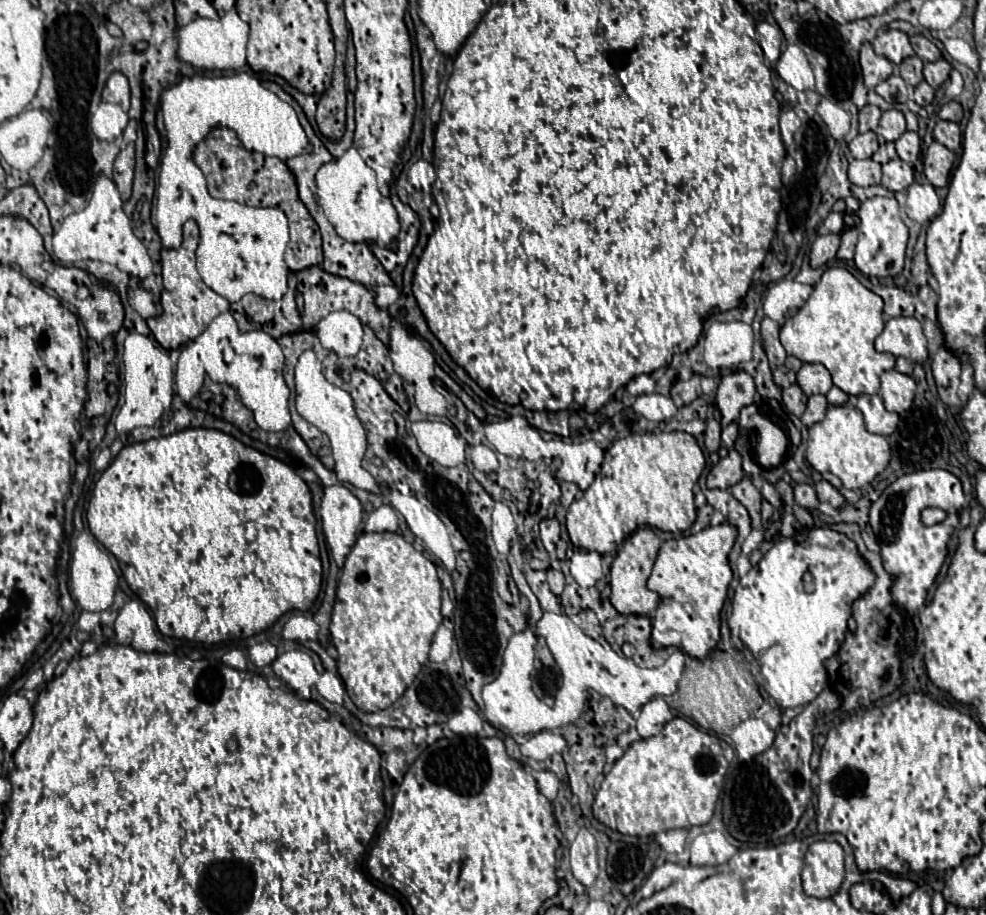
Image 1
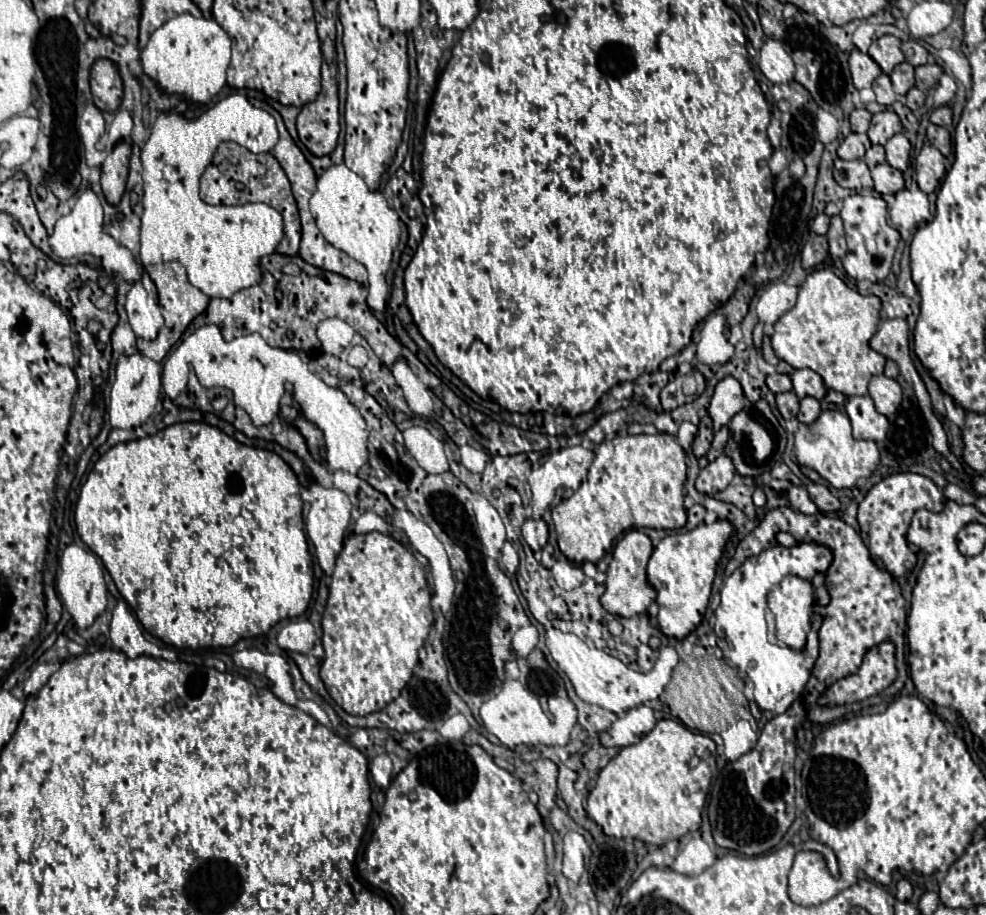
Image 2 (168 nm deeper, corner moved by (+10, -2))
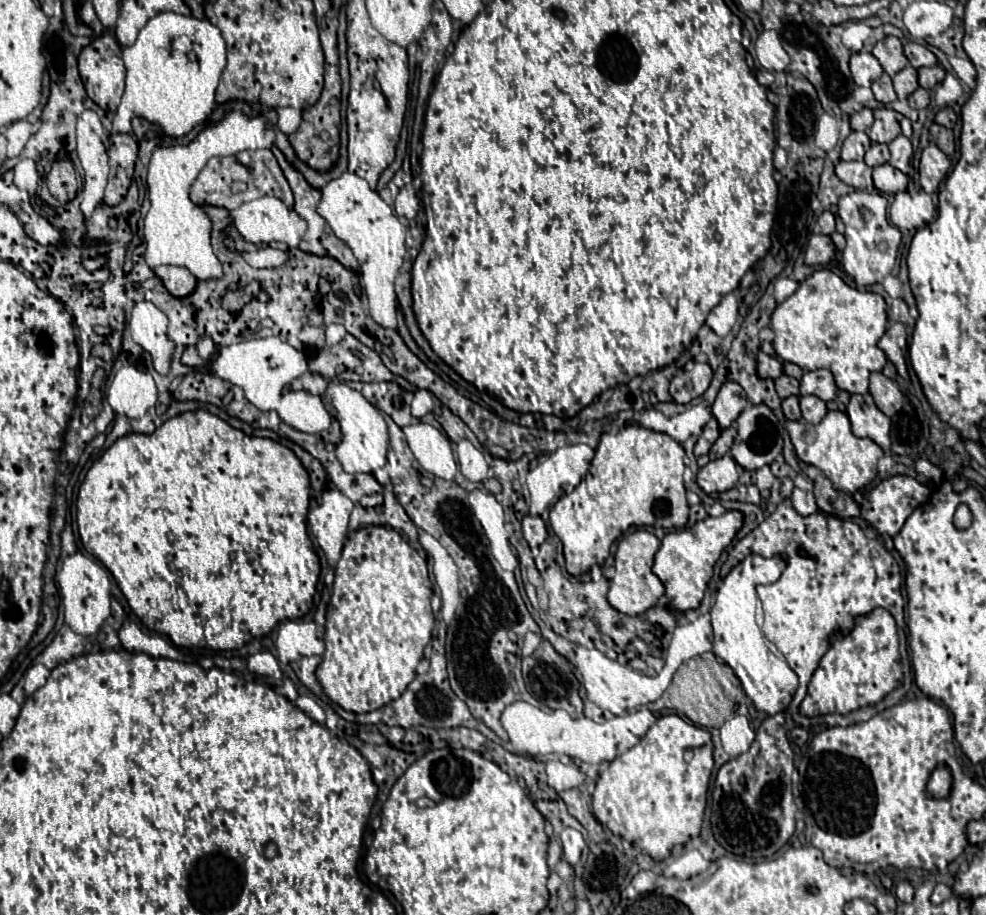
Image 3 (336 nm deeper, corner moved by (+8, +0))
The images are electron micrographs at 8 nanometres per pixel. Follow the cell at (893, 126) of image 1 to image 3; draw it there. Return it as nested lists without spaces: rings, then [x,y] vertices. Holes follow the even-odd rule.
[[[878,108],[874,110],[874,124],[868,130],[872,142],[890,144],[900,134],[900,114],[892,108]]]

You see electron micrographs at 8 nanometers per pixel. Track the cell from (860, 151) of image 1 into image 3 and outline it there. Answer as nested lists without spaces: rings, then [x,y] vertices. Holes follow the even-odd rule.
[[[852,132],[842,146],[842,160],[862,160],[864,158],[864,146],[858,140],[858,134]]]

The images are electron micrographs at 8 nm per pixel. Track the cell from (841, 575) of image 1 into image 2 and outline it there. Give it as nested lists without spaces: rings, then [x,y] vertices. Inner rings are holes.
[[[800,542],[792,548],[784,548],[780,544],[766,548],[758,556],[750,556],[744,560],[740,568],[726,580],[720,592],[720,606],[716,610],[714,632],[718,638],[718,648],[724,658],[748,674],[754,684],[754,700],[762,710],[770,710],[774,714],[784,714],[790,704],[802,694],[810,670],[818,658],[818,630],[822,624],[820,614],[812,614],[812,626],[806,638],[804,650],[788,648],[786,644],[772,644],[768,640],[766,626],[766,610],[768,610],[768,592],[772,586],[780,584],[780,580],[788,574],[796,574],[808,582],[812,582],[814,574],[826,574],[832,564],[832,550],[824,544],[816,542]]]

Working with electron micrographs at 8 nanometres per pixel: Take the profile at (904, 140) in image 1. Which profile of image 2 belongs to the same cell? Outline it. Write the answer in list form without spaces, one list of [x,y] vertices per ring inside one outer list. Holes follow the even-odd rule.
[[[896,134],[886,142],[886,162],[898,170],[906,170],[910,160],[910,142],[904,134]]]

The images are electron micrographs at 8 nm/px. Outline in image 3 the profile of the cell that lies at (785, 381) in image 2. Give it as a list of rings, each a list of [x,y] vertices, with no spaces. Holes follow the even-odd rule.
[[[782,374],[780,378],[774,380],[774,384],[776,384],[776,392],[778,392],[778,396],[780,396],[782,400],[788,398],[788,396],[798,396],[798,386],[800,386],[800,382],[798,382],[796,378],[790,378],[790,376]]]

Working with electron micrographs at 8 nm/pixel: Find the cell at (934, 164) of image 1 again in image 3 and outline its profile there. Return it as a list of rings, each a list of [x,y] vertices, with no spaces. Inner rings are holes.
[[[930,144],[922,150],[918,172],[920,172],[920,186],[924,188],[924,192],[928,194],[936,192],[938,184],[944,180],[948,170],[950,170],[950,160],[936,144]]]

